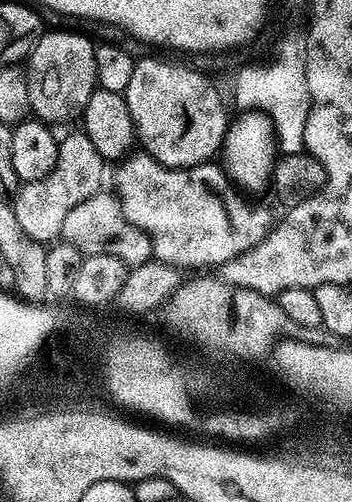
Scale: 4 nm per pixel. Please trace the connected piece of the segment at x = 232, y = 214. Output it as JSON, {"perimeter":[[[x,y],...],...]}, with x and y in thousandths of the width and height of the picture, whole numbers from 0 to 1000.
{"perimeter":[[[369,311],[330,335],[341,337],[327,345],[324,375],[355,436],[426,468],[438,510],[463,526],[523,538],[565,536],[574,528],[619,532],[724,496],[770,462],[776,438],[753,410],[668,392],[656,400],[656,418],[645,418],[622,376],[651,369],[651,355],[619,327],[474,337],[432,313],[384,311]]]}

